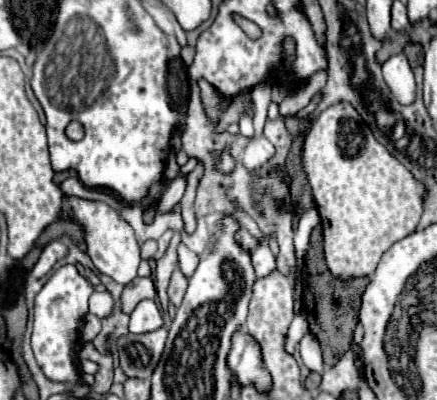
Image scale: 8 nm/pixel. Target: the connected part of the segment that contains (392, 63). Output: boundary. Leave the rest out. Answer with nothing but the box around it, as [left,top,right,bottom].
[383,53,415,105]

